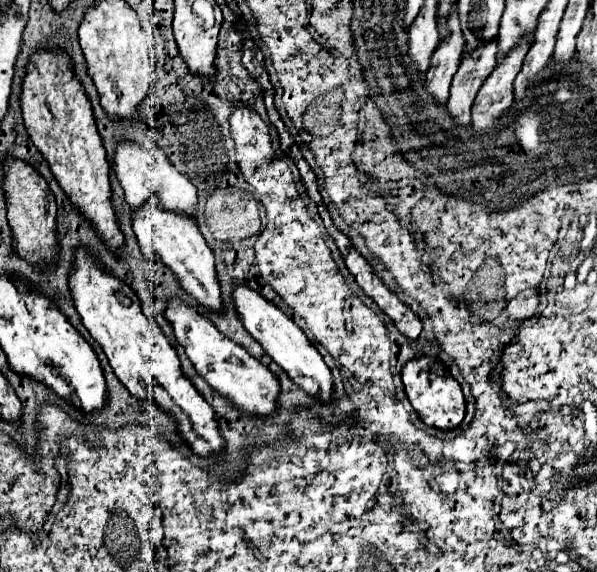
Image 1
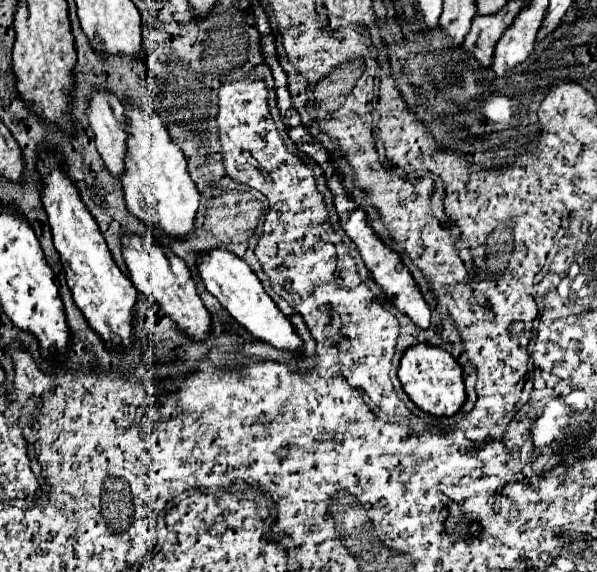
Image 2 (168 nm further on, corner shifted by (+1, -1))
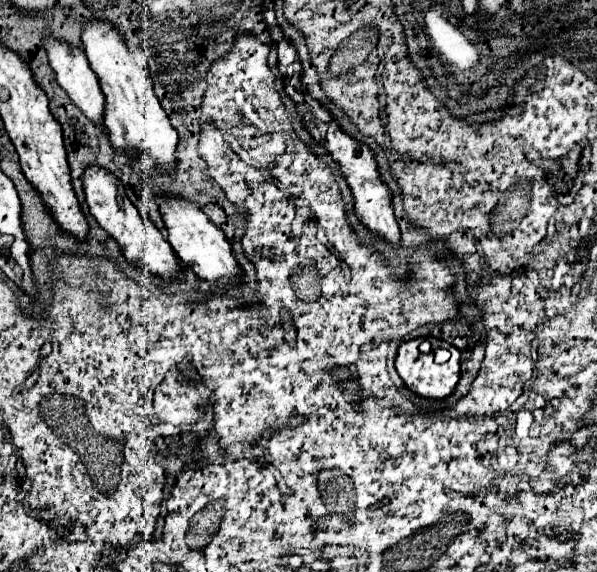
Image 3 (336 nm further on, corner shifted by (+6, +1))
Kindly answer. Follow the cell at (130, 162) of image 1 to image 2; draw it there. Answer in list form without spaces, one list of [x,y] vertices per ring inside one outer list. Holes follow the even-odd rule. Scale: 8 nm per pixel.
[[[95,92],[87,116],[107,170],[113,178],[121,180],[127,156],[127,118],[123,104],[111,92]]]

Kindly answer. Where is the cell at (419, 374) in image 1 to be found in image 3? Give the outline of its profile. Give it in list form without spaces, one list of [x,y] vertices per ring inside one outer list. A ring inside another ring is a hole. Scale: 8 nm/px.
[[[416,338],[416,340],[410,340],[410,342],[402,342],[398,346],[398,356],[396,356],[396,370],[400,374],[400,378],[404,380],[406,388],[416,392],[418,396],[424,396],[424,398],[446,398],[454,392],[456,384],[458,384],[458,378],[460,378],[460,350],[454,348],[452,344],[444,342],[444,340],[436,340],[436,338],[430,338],[432,346],[434,348],[448,348],[450,350],[450,360],[446,364],[436,364],[434,362],[434,352],[420,352],[420,344],[424,342],[424,338]]]

